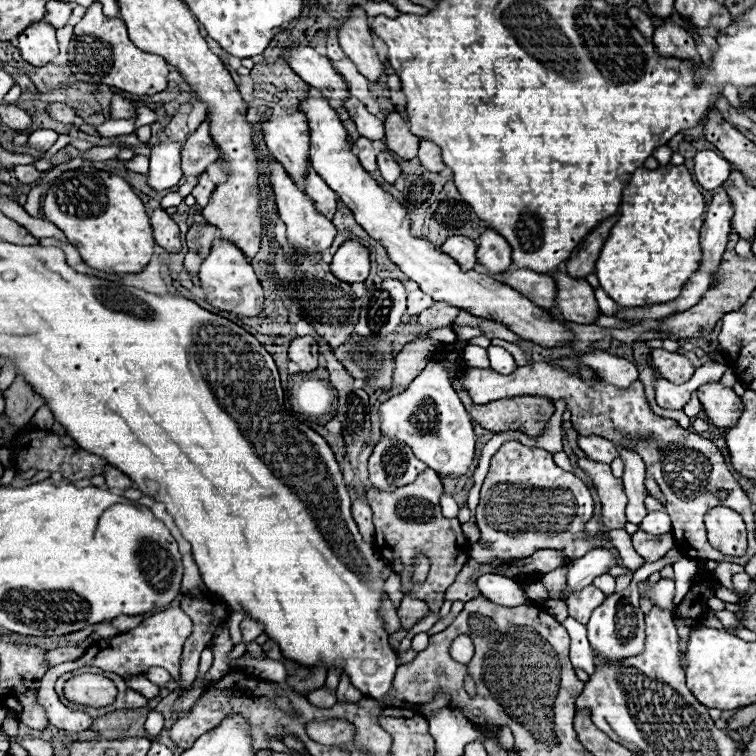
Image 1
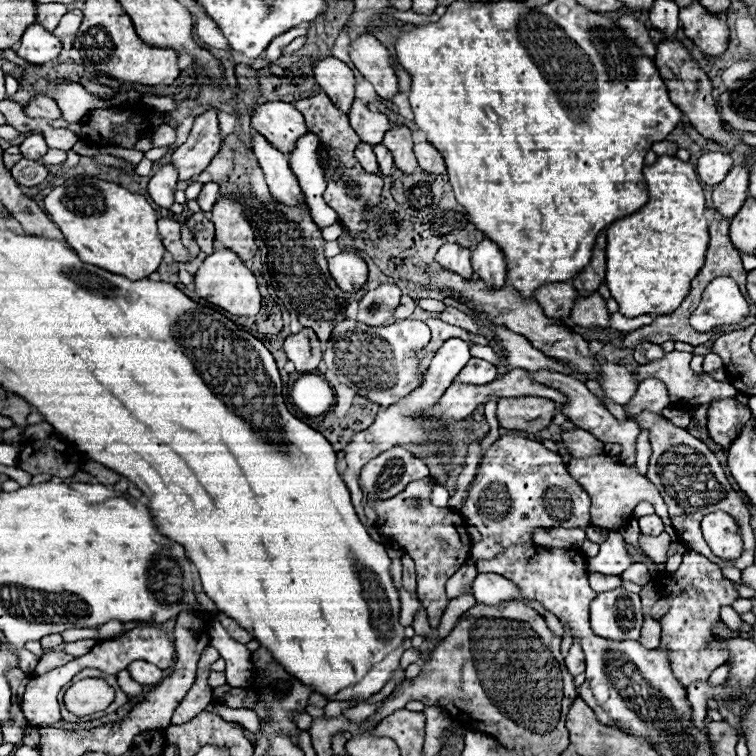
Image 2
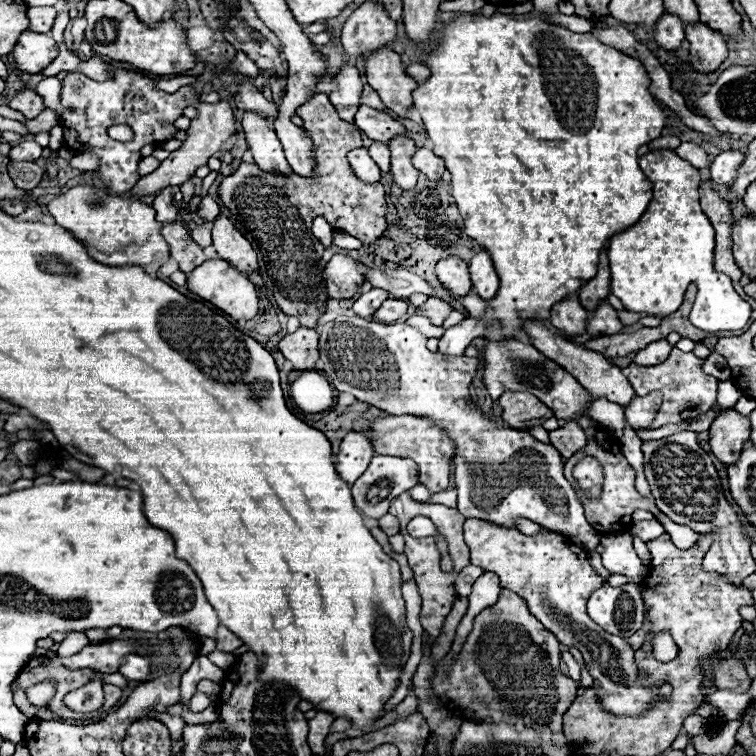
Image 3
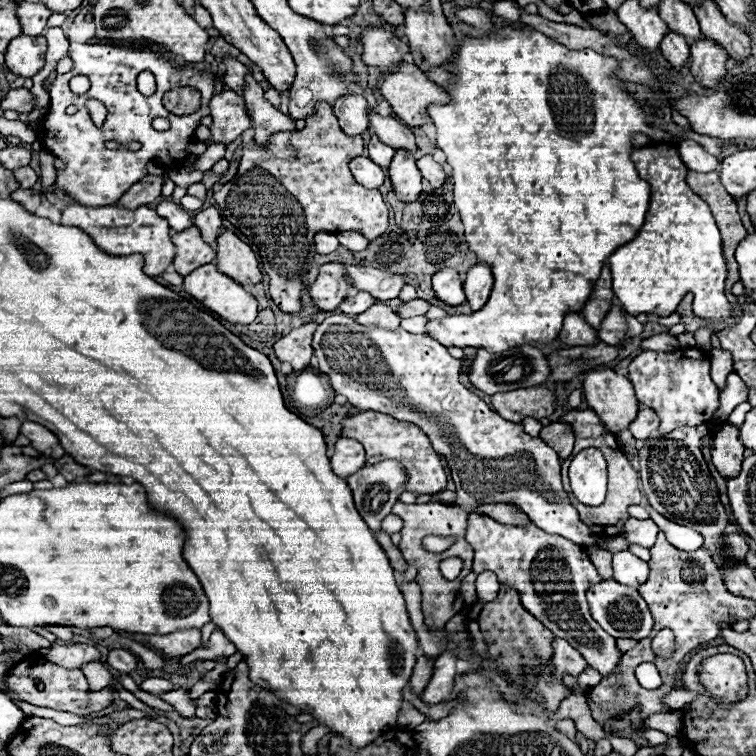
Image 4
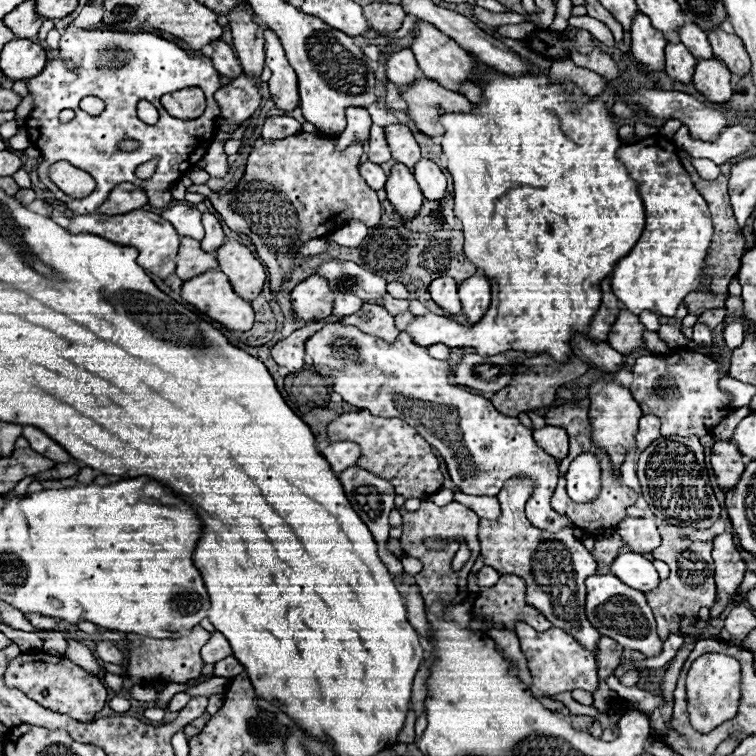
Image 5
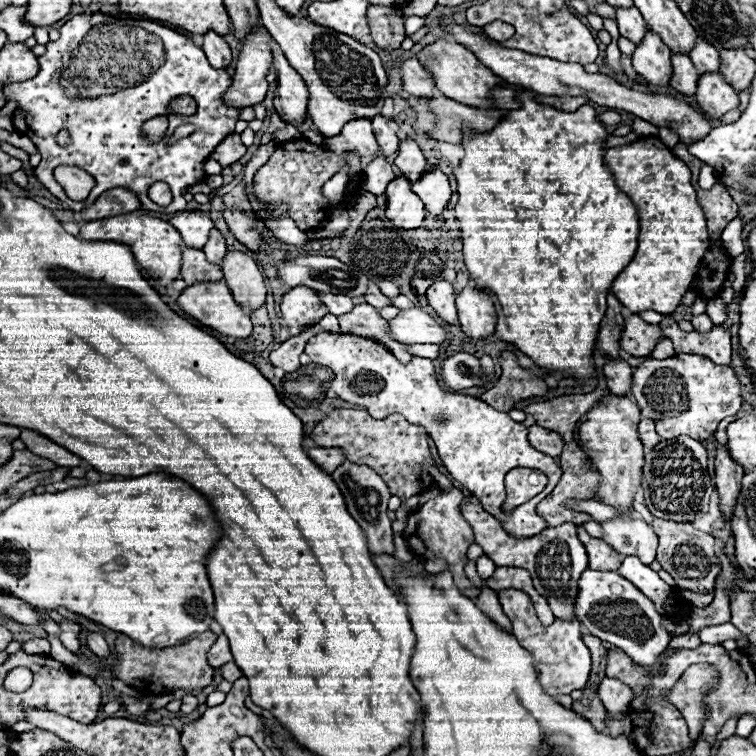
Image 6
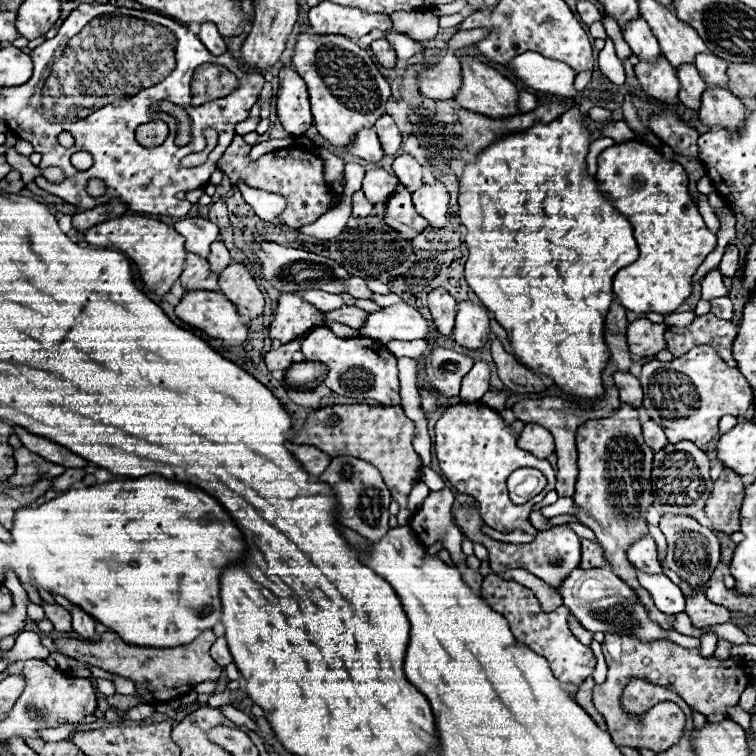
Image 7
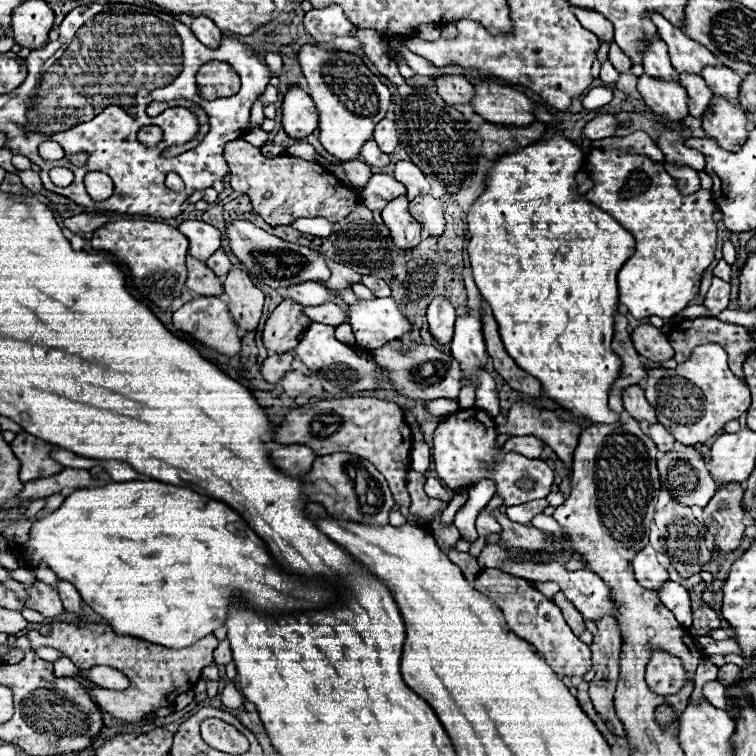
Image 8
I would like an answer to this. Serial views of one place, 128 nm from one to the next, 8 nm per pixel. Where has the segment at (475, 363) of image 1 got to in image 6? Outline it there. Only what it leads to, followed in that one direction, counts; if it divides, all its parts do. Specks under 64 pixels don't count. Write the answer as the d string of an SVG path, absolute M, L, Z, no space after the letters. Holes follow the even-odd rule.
M322 332L310 338L310 342L306 344L306 354L314 364L334 370L334 380L330 388L334 388L340 400L364 406L372 418L402 414L404 418L408 418L410 424L422 426L434 440L438 456L450 476L474 496L478 496L484 510L494 516L500 516L504 476L512 468L526 466L544 472L548 476L546 490L518 506L506 520L506 530L512 536L532 536L548 528L546 520L536 514L536 506L554 490L562 476L562 470L560 466L556 466L552 456L546 456L530 446L528 428L524 424L514 422L506 412L494 410L480 398L442 390L436 380L432 360L414 356L408 364L402 364L388 348L370 338Z

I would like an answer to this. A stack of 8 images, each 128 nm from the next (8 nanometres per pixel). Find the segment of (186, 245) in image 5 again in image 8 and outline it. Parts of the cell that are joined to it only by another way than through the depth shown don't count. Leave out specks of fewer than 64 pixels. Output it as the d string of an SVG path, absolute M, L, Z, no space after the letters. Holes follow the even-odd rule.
M186 256L186 266L188 266L188 280L186 280L186 288L192 294L222 294L222 282L220 278L206 266L206 262L194 258L194 256Z

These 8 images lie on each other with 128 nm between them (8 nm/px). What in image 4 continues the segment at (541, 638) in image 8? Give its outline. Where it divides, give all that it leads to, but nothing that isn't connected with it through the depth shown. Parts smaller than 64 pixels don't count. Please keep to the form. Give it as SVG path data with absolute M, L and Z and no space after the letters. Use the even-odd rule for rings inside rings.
M556 638L556 642L554 642L554 656L552 656L550 668L556 674L556 678L562 678L564 672L568 672L572 676L580 676L582 670L588 668L588 664L584 662L584 658L582 658L582 654L578 650L574 650L562 638Z

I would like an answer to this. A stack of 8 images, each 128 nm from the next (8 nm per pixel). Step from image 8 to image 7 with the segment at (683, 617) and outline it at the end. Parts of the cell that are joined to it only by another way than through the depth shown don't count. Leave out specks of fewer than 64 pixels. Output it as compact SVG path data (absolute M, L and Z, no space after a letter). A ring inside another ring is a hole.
M636 570L638 582L642 588L646 588L656 604L656 608L664 614L680 614L684 612L684 596L676 584L670 582L664 574L646 574L642 570Z

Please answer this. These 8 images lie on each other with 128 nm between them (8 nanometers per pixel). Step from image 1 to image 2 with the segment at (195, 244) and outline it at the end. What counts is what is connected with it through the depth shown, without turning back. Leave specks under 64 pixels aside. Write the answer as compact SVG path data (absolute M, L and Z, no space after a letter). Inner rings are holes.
M196 212L188 218L188 228L194 234L194 240L200 244L202 252L212 254L214 252L214 224L208 220L208 216L204 212Z

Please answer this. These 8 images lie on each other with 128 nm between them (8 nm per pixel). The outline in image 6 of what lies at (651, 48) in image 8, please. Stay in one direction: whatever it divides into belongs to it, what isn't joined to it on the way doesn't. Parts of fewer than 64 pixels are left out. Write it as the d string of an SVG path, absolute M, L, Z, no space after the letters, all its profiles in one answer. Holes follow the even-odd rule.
M636 6L616 8L616 20L618 20L620 34L626 36L628 40L632 40L634 44L640 42L640 38L644 38L644 30L648 30L644 24L644 18Z

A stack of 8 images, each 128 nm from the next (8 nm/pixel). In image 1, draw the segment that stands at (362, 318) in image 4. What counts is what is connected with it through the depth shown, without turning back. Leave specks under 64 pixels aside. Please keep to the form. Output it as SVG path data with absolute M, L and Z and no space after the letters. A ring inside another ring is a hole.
M416 290L416 292L410 292L408 294L408 316L416 316L416 314L420 314L422 310L426 310L428 306L432 306L434 304L434 300L432 298L428 298L424 292L420 292L420 290Z

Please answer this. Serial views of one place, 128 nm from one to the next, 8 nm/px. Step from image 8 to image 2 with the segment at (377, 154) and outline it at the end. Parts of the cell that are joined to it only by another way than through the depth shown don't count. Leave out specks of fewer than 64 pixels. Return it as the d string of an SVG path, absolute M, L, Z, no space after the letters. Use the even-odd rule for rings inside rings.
M334 56L314 62L314 80L330 96L330 100L346 114L354 100L354 74L352 70Z

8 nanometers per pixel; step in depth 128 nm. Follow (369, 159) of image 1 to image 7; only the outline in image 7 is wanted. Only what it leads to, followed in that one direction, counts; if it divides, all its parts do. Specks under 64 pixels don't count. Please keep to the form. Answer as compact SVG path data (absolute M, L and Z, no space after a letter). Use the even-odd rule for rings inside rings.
M376 168L366 172L362 180L362 190L372 204L378 204L390 198L392 190L396 190L396 184L398 184L398 178L394 174L386 172L384 168Z

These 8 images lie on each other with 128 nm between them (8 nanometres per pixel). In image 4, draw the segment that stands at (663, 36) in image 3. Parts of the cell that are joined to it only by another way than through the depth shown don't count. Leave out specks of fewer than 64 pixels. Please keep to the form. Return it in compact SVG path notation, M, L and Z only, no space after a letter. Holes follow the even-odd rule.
M672 30L662 38L660 50L662 50L664 58L676 68L682 68L690 58L690 46L688 46L686 38L678 32L672 32Z

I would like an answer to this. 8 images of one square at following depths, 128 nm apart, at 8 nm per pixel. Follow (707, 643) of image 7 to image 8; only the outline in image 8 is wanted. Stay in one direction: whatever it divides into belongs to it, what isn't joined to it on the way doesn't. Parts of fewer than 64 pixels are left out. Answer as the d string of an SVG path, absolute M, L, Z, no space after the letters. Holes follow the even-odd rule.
M703 655L702 658L700 658L700 664L698 664L694 674L694 692L692 692L692 698L690 698L690 700L700 702L700 700L704 698L702 686L708 684L708 682L714 682L716 676L718 676L718 671L719 668L709 662L707 655Z

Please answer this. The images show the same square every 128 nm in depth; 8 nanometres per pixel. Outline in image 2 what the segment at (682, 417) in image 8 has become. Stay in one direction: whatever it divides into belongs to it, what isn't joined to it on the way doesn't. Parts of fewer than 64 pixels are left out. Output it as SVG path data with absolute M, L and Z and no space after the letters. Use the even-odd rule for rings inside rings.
M674 350L674 352L666 354L666 356L660 358L660 360L642 364L642 366L638 368L636 378L638 378L638 380L644 380L644 378L658 378L658 380L662 380L662 382L668 386L670 398L672 398L672 402L674 402L676 406L688 406L692 398L694 398L698 404L706 404L706 402L710 402L712 398L728 398L728 396L732 398L732 396L738 394L738 390L736 390L730 382L712 380L708 374L704 374L704 376L698 380L698 378L694 376L692 368L690 368L690 358L692 358L690 352L678 352L678 350ZM642 432L638 436L638 452L636 452L636 468L642 476L648 474L648 458L650 458L650 450L648 450L648 434Z

